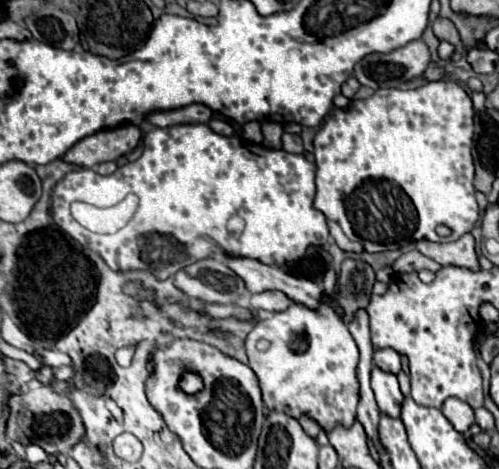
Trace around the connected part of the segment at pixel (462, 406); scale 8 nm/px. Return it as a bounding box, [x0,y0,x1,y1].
[442,397,475,433]

